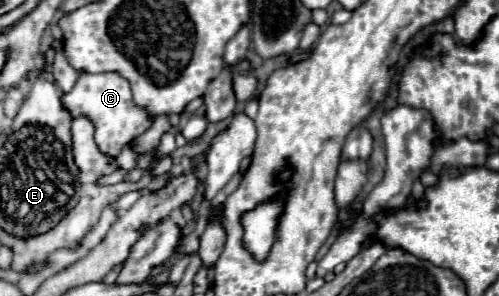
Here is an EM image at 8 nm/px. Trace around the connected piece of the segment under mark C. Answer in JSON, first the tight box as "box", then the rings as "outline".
{"box":[62,72,152,158],"outline":[[[80,72],[80,78],[76,80],[74,88],[66,94],[62,94],[62,106],[70,112],[72,118],[84,116],[92,120],[94,124],[94,140],[106,156],[116,158],[120,150],[128,144],[132,144],[140,134],[144,134],[152,126],[152,116],[146,108],[140,108],[132,100],[132,88],[126,78],[122,78],[118,72]]]}

